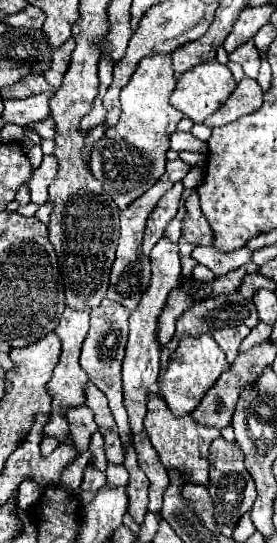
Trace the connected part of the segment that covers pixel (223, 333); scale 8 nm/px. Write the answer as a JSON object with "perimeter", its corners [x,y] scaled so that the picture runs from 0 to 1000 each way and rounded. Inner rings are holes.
{"perimeter":[[[866,597],[866,600],[845,600],[845,604],[773,608],[765,619],[773,619],[773,626],[787,630],[787,637],[816,648],[823,667],[845,667],[845,659],[852,659],[852,652],[859,652],[859,637],[866,637],[866,630],[895,619],[895,611],[903,611],[903,604],[881,600],[881,597]]]}

